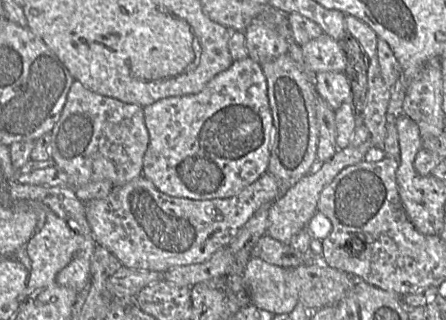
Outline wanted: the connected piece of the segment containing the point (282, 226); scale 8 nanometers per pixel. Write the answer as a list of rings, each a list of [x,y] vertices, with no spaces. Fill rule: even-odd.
[[[369,139],[357,147],[346,147],[338,150],[335,155],[323,162],[317,163],[313,170],[277,198],[269,207],[267,235],[282,242],[290,243],[292,238],[302,229],[308,227],[310,220],[318,210],[318,202],[324,188],[344,168],[359,163],[367,151],[373,147]]]

